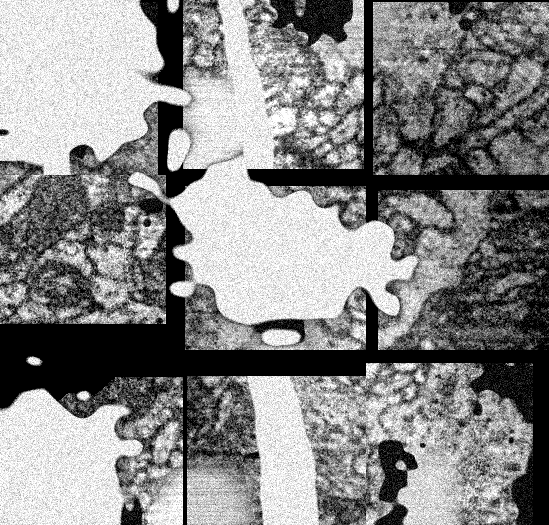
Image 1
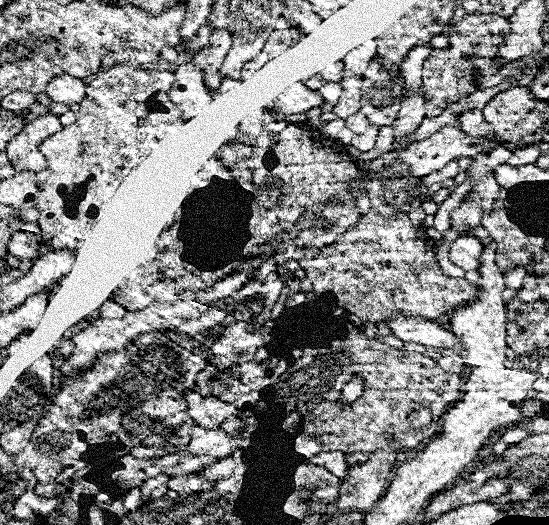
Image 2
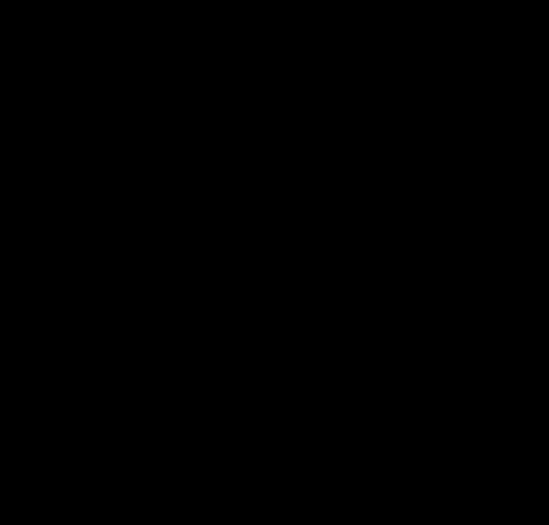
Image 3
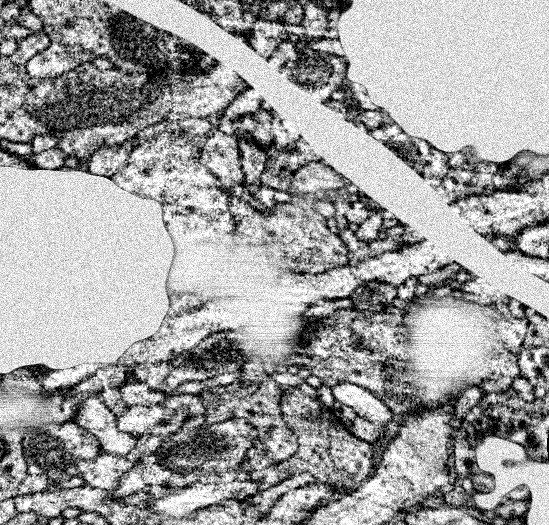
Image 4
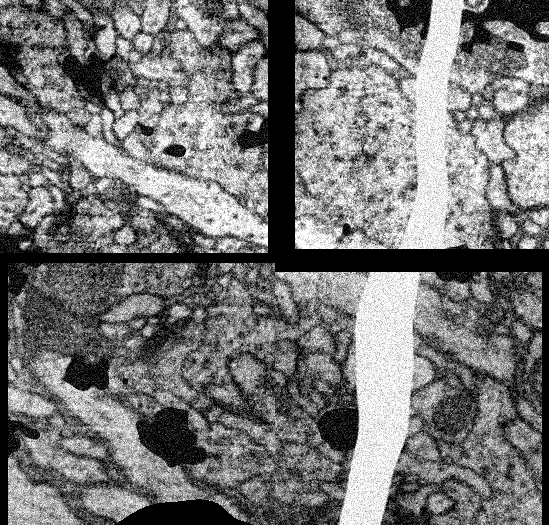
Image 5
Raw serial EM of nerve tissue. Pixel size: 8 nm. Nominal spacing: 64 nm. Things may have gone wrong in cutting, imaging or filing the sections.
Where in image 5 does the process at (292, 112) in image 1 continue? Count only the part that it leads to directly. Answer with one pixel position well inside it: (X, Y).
(169, 70)

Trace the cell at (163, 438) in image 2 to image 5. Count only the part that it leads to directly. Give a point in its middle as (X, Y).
(449, 412)

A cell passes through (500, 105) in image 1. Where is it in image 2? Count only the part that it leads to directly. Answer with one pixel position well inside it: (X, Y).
(525, 24)

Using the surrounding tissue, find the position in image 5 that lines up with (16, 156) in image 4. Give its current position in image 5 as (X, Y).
(541, 107)

